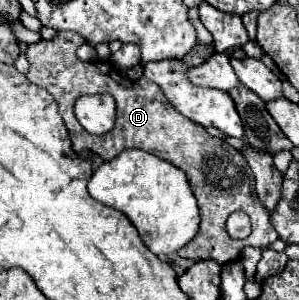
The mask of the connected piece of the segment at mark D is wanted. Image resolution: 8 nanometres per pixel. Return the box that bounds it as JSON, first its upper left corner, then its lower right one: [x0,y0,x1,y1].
[26,31,278,265]

